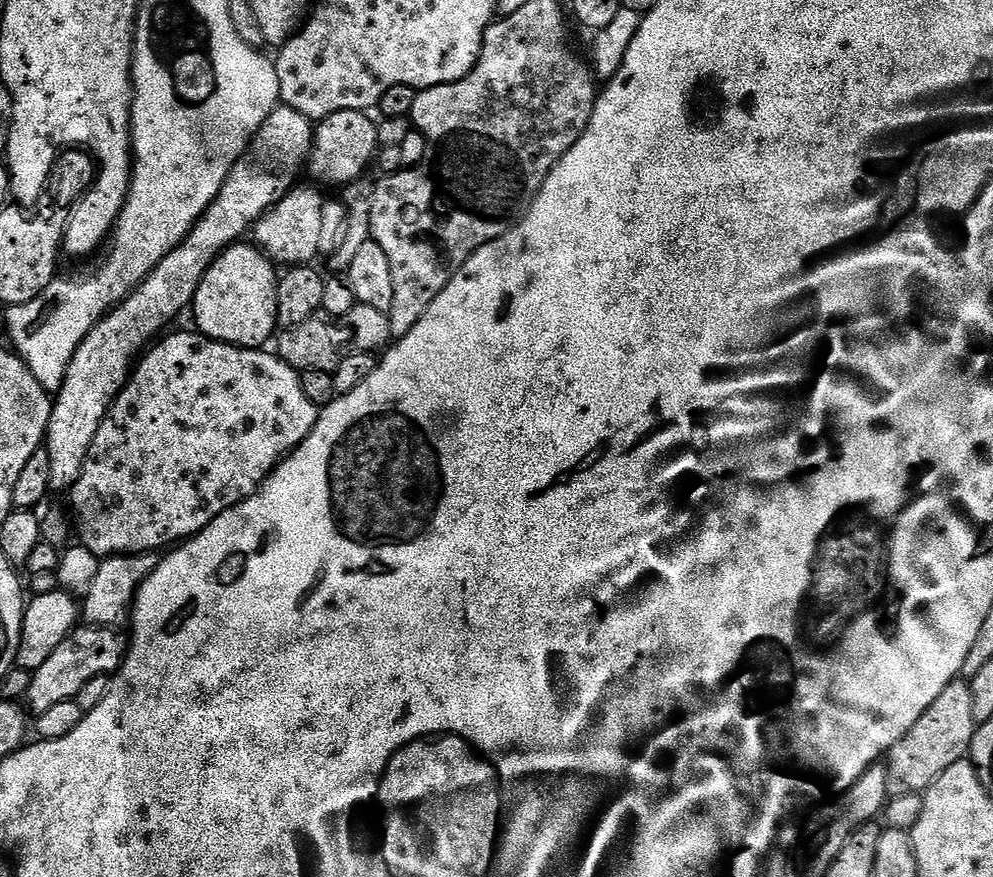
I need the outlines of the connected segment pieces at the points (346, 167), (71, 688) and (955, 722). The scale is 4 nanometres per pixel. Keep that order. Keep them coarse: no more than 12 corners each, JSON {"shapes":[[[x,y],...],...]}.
{"shapes":[[[330,114],[315,125],[307,171],[355,184],[378,156],[375,119]],[[77,626],[32,673],[26,704],[41,716],[111,677],[126,640]],[[963,678],[886,757],[889,793],[927,792],[969,755],[977,727]]]}

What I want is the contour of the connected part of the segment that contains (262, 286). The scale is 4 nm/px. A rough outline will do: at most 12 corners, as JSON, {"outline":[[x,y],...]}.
{"outline":[[237,242],[192,300],[211,340],[263,349],[277,331],[273,261]]}

